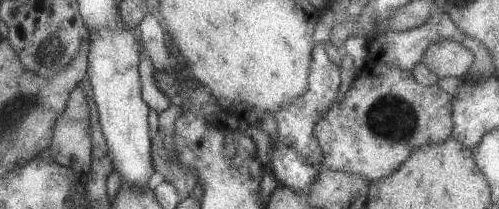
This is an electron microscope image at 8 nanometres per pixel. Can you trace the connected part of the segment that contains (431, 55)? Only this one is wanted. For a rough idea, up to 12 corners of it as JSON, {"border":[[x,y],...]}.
{"border":[[437,41],[420,60],[442,79],[460,79],[474,66],[472,52]]}

